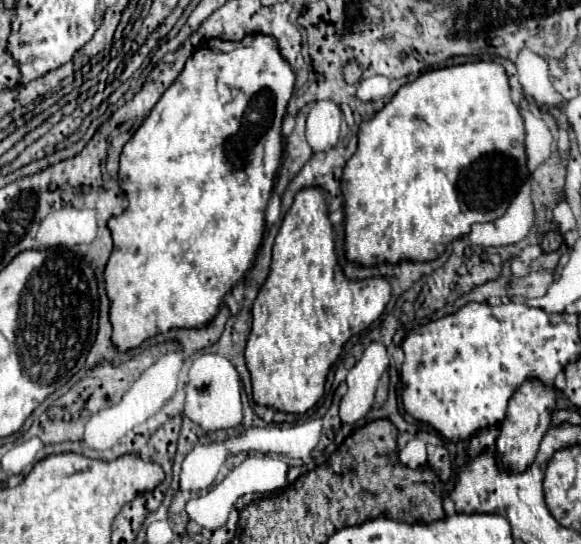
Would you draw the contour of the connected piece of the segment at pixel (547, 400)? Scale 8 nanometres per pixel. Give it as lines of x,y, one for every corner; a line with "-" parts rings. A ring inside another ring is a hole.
528,379
524,385
520,385
520,389
516,389
516,393
508,403
506,419
502,421
500,435
496,441
496,449
504,465
508,465
510,469
526,469
534,461
538,445
546,429
550,427
550,417
554,409
556,409
556,389
542,383
540,379
-
502,439
504,439
504,445
502,445

